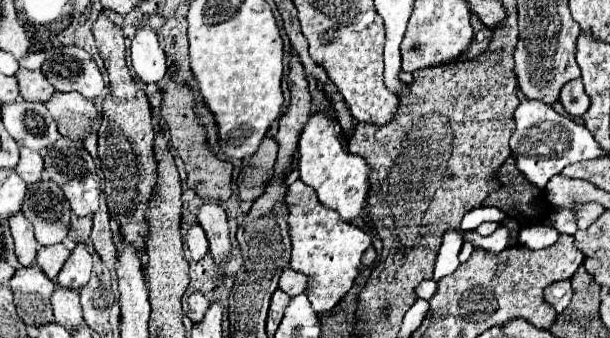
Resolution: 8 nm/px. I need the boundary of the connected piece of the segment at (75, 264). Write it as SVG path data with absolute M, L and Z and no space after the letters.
M76 243L70 259L64 263L58 275L58 285L80 291L90 281L90 277L92 277L92 255L86 251L84 243Z

